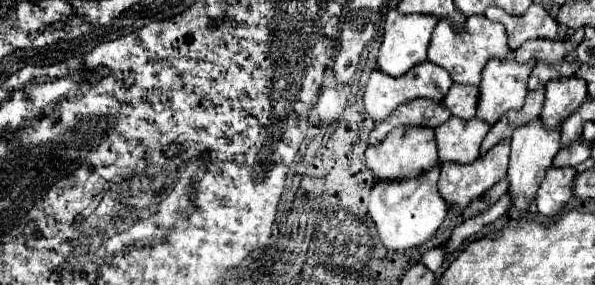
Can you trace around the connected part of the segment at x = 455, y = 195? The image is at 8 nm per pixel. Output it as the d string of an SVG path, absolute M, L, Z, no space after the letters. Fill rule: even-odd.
M507 139L507 143L497 143L495 147L491 147L491 151L487 151L487 155L475 159L473 163L465 163L465 165L463 163L443 163L441 177L439 177L439 191L443 199L451 205L467 207L473 199L481 197L487 189L491 189L507 173L509 147L511 147L511 139Z

